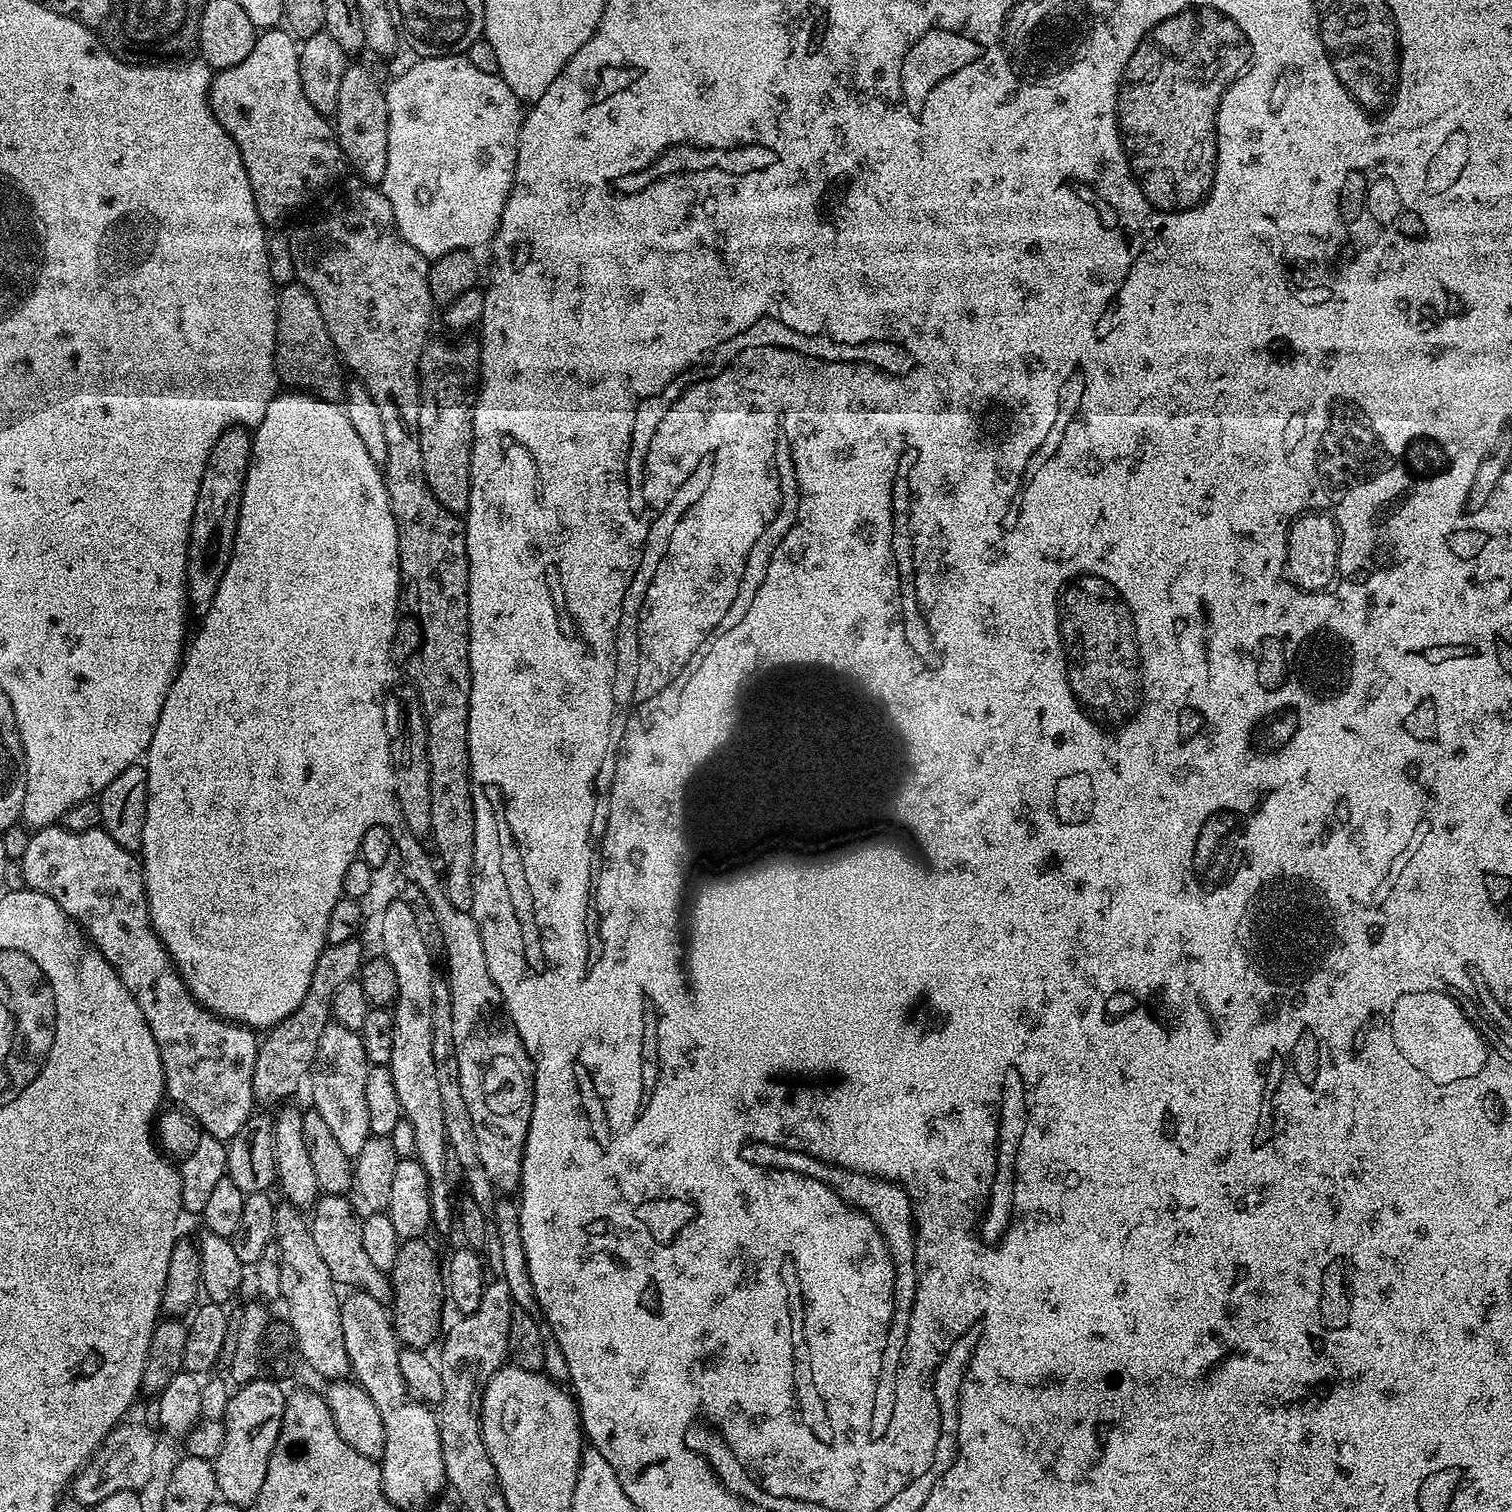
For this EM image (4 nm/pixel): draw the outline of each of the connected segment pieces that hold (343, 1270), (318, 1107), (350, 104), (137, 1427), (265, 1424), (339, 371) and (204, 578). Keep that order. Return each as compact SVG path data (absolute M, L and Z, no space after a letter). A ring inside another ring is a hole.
M321 1195L310 1212L310 1227L314 1246L318 1246L318 1254L322 1262L326 1262L326 1270L330 1270L333 1281L337 1285L349 1284L348 1288L357 1292L365 1292L381 1301L385 1306L392 1302L392 1282L389 1273L378 1270L362 1246L361 1213L352 1209L353 1201L347 1195Z
M329 1022L322 1030L316 1062L310 1072L311 1107L322 1114L322 1119L334 1133L334 1139L353 1158L362 1150L362 1146L366 1146L370 1135L370 1113L366 1111L366 1074L369 1067L359 1032Z
M356 62L349 63L346 74L342 74L342 87L338 89L338 106L334 113L336 137L340 153L347 167L361 176L363 183L376 186L386 174L386 150L388 149L388 97L385 89L372 77L368 68Z
M121 1422L104 1440L104 1445L96 1451L90 1463L81 1468L80 1473L70 1485L70 1492L76 1500L87 1506L110 1498L122 1490L140 1492L152 1480L152 1471L156 1468L156 1440L144 1424Z
M257 1378L249 1384L241 1384L229 1395L223 1418L224 1441L214 1459L219 1499L241 1510L247 1509L247 1504L248 1507L255 1505L262 1490L262 1482L266 1482L266 1466L270 1466L270 1454L282 1430L286 1392L276 1385L279 1383L275 1379L264 1379Z
M291 282L277 291L275 320L275 370L288 388L309 392L320 399L339 401L346 390L343 363L330 338L314 296L304 284Z
M240 426L226 429L218 438L214 450L210 450L202 482L198 486L198 502L194 506L188 539L188 602L193 617L203 618L206 610L210 610L214 594L218 594L218 582L222 582L222 574L226 574L226 566L230 566L238 530L242 490L251 460L252 437Z

